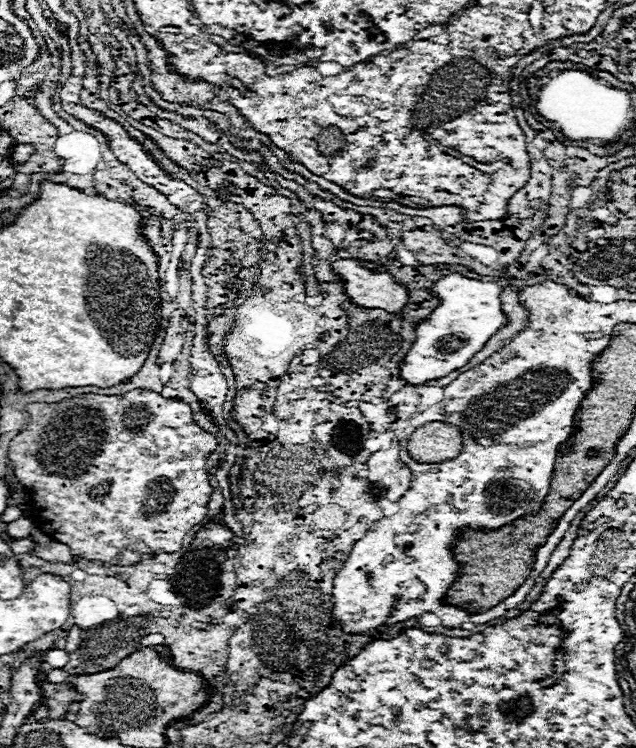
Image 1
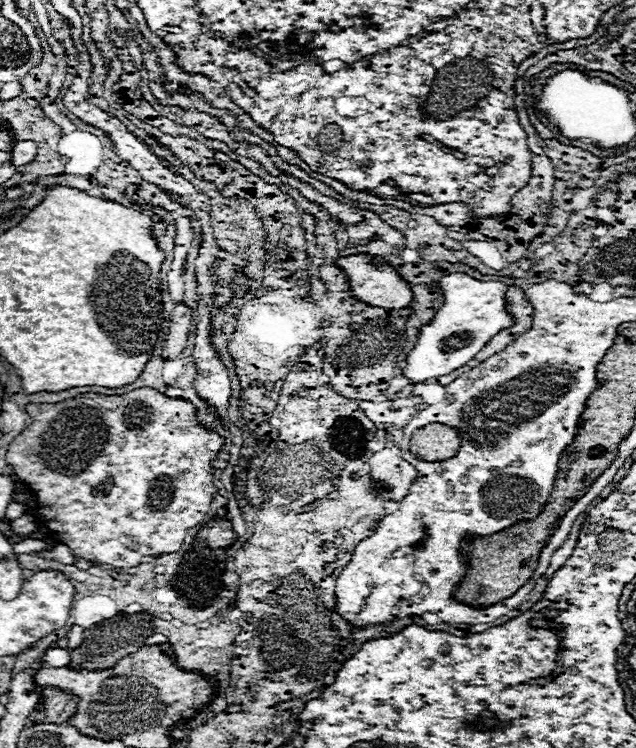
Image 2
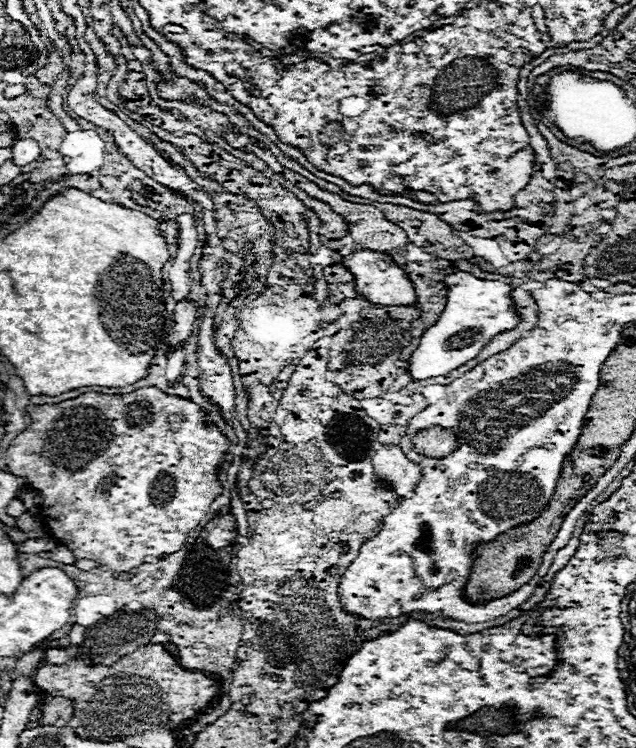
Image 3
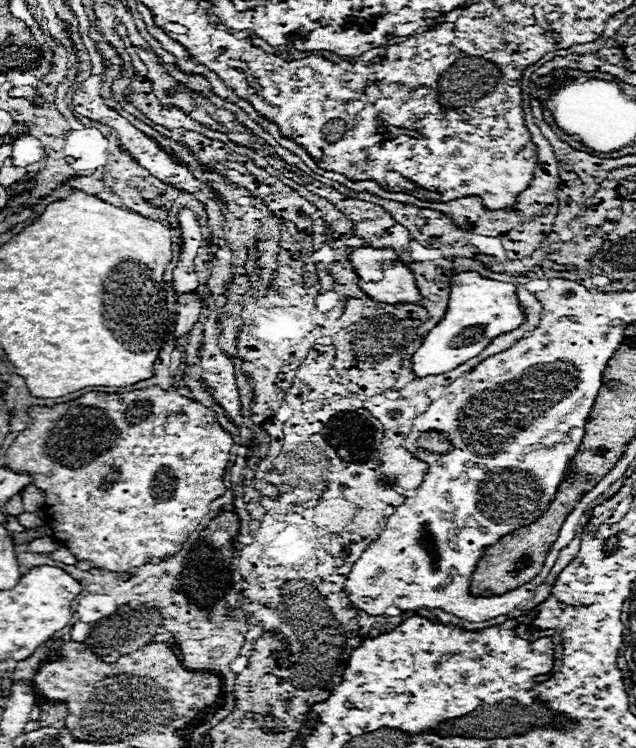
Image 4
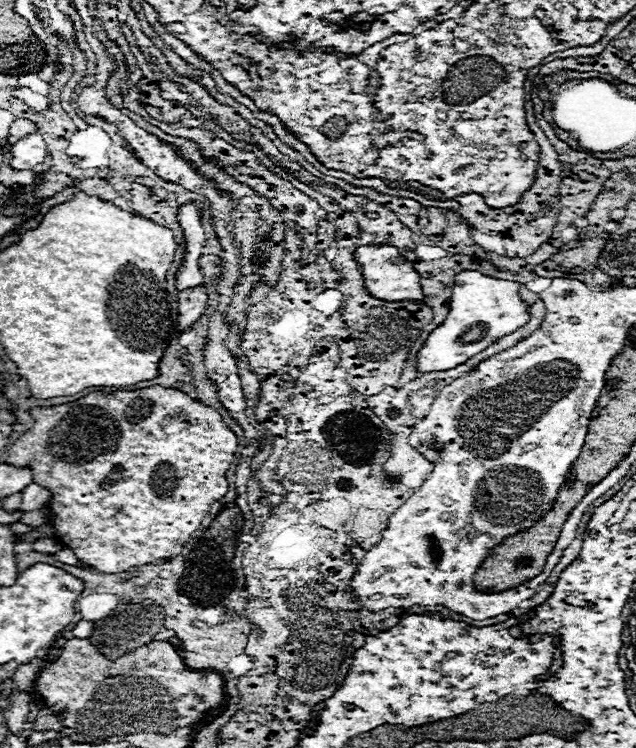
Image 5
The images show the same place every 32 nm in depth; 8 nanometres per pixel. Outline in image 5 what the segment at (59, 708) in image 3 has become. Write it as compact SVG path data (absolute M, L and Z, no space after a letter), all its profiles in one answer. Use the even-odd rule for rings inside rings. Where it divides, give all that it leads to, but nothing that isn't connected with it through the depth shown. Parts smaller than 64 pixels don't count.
M44 706L38 716L36 716L36 722L34 722L34 732L42 732L42 730L60 730L62 724L60 720Z

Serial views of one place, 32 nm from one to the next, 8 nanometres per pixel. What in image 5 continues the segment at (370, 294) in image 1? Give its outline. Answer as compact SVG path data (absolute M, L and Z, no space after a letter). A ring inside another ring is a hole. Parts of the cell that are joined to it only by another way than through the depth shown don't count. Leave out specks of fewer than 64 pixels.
M368 244L368 246L360 246L354 256L356 256L356 262L362 266L366 288L372 296L386 300L386 302L422 300L424 298L424 292L420 286L420 274L414 270L412 262L408 262L404 256L400 256L396 246L392 246L392 244Z

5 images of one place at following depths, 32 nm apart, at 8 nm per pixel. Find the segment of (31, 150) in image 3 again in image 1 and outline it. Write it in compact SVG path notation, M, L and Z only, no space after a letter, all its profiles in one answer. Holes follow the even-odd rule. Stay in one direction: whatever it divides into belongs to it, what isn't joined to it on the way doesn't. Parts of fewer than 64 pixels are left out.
M18 144L14 150L12 150L12 164L24 164L28 162L28 158L34 154L34 146L32 144Z

